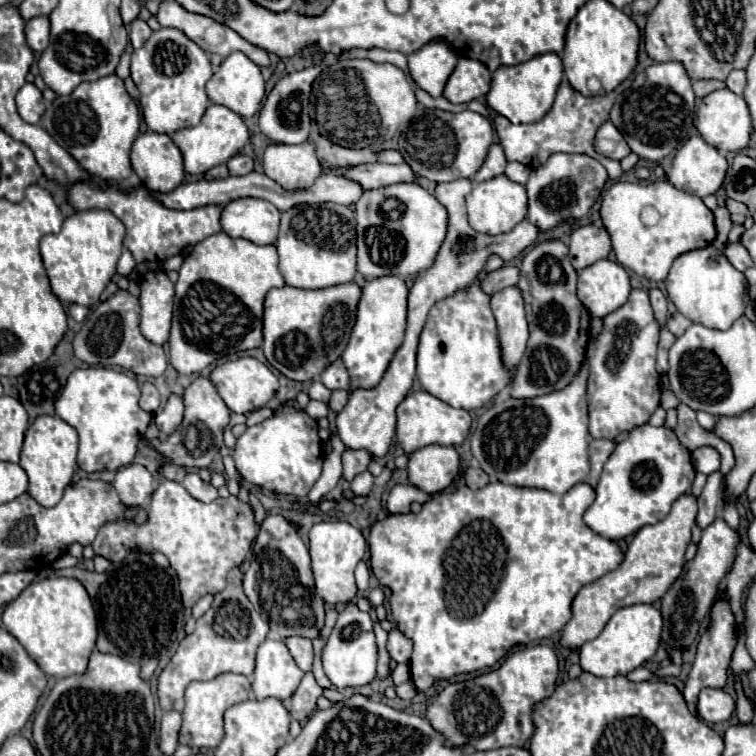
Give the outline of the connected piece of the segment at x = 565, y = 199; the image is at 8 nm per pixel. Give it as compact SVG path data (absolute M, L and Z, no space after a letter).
M553 153L547 163L531 171L531 177L525 185L529 195L527 219L541 231L549 231L563 221L575 221L589 213L589 209L601 195L605 181L607 171L597 159L577 153Z

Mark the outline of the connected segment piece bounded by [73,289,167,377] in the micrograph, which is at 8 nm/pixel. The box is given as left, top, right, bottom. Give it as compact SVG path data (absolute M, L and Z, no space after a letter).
M121 289L107 301L99 303L97 309L87 317L85 325L73 339L73 349L75 357L89 365L103 365L103 367L117 365L145 377L159 377L167 367L163 347L149 343L139 331L139 301L129 291Z

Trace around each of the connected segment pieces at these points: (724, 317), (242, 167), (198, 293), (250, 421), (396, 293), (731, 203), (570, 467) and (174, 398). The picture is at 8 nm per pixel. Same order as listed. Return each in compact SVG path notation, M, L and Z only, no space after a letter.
M715 247L701 249L703 253L689 251L685 255L679 255L673 261L673 267L665 279L665 289L673 305L679 313L683 313L693 323L701 323L705 327L713 329L729 329L735 319L739 319L745 313L747 307L747 289L749 283L741 271L737 271L729 259L725 259L725 253Z
M239 153L227 161L227 167L231 175L247 175L253 171L253 159Z
M227 233L211 235L191 249L191 255L181 265L179 279L175 283L173 327L169 339L169 359L181 375L193 375L209 367L217 359L217 353L233 355L261 347L265 295L269 289L285 285L277 261L277 249L273 245L257 245L247 239L233 239Z
M269 407L257 409L257 411L253 411L253 413L247 417L247 425L257 425L257 423L265 421L267 417L271 417L271 415L275 415L275 413L277 413L277 411L273 411L273 409L269 409Z
M379 277L369 281L363 287L363 297L357 309L357 321L351 331L349 343L341 355L347 371L349 371L349 387L347 391L353 393L355 389L373 389L383 379L395 351L403 343L405 333L405 319L407 319L407 285L399 277Z
M727 199L725 203L727 203L729 211L731 211L731 219L733 219L733 223L743 223L745 217L747 217L747 213L749 213L749 209L745 207L745 203L737 203L735 199Z
M585 359L581 371L577 373L577 379L573 379L573 383L569 383L569 387L561 391L553 391L549 395L533 399L507 397L505 401L503 399L497 401L479 417L477 429L471 435L471 453L489 477L517 487L545 489L555 495L563 495L573 485L587 481L589 477L589 457L587 457L589 431L587 431L587 401L585 401L587 371L589 371L587 367L589 361Z
M171 393L169 399L167 399L167 403L165 403L165 407L163 407L163 411L157 411L157 413L155 413L155 423L157 423L157 427L159 427L165 435L171 435L171 433L179 427L181 419L183 419L183 411L185 411L185 405L183 405L181 395Z

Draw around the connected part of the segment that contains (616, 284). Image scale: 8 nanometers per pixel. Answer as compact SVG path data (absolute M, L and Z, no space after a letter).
M601 259L579 273L577 291L591 315L605 317L629 299L629 273L621 263Z

